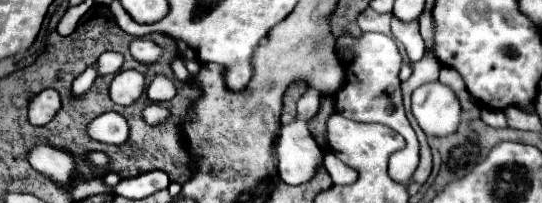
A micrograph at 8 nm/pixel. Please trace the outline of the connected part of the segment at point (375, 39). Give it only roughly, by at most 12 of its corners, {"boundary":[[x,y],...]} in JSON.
{"boundary":[[340,33],[352,51],[336,113],[406,139],[388,174],[410,181],[418,139],[400,93],[402,57],[382,33]]}

